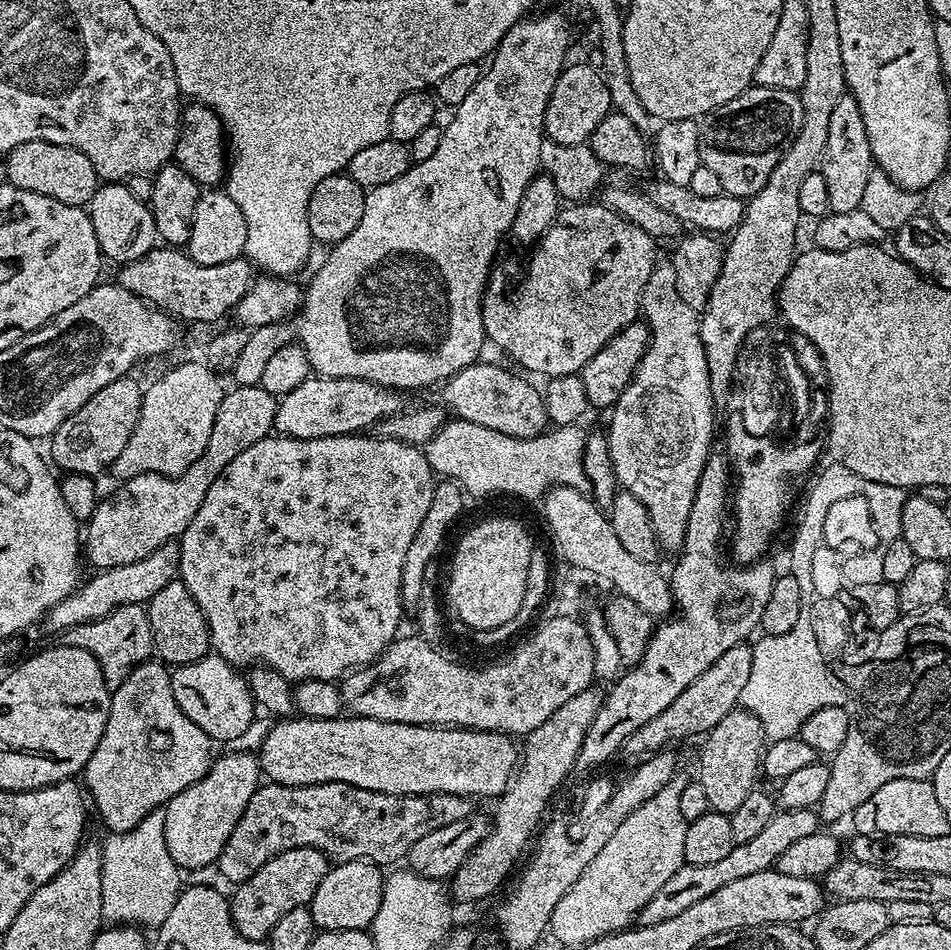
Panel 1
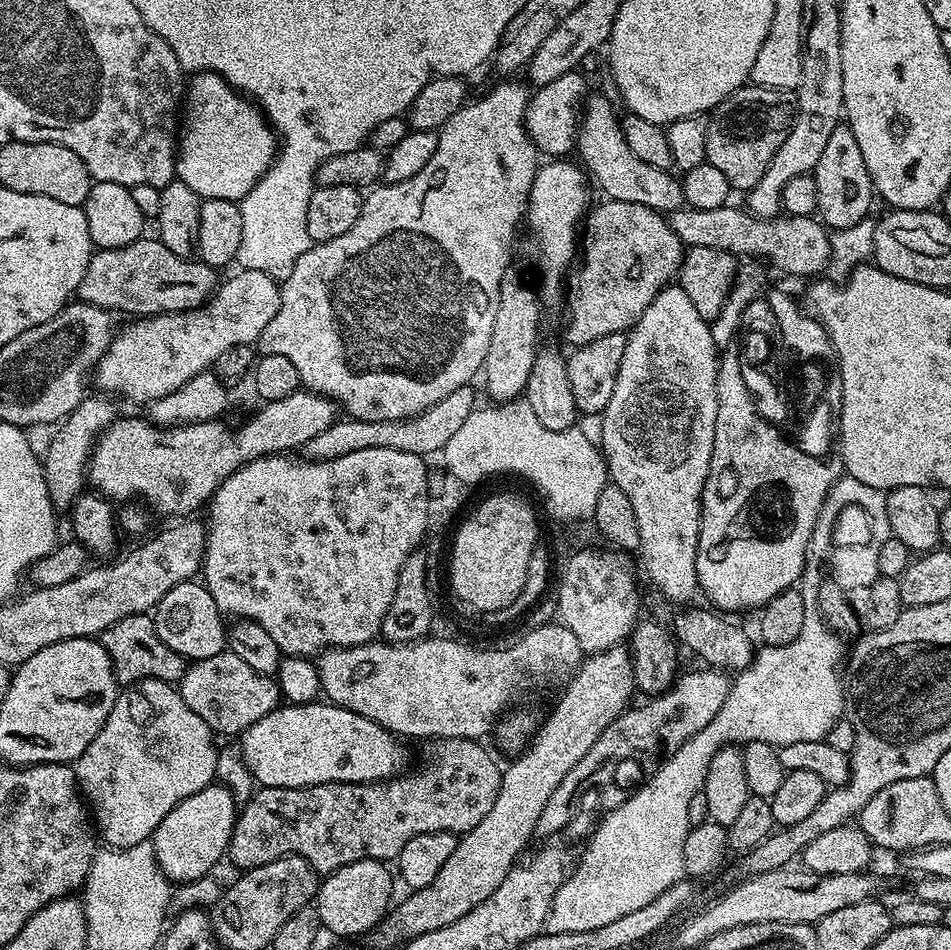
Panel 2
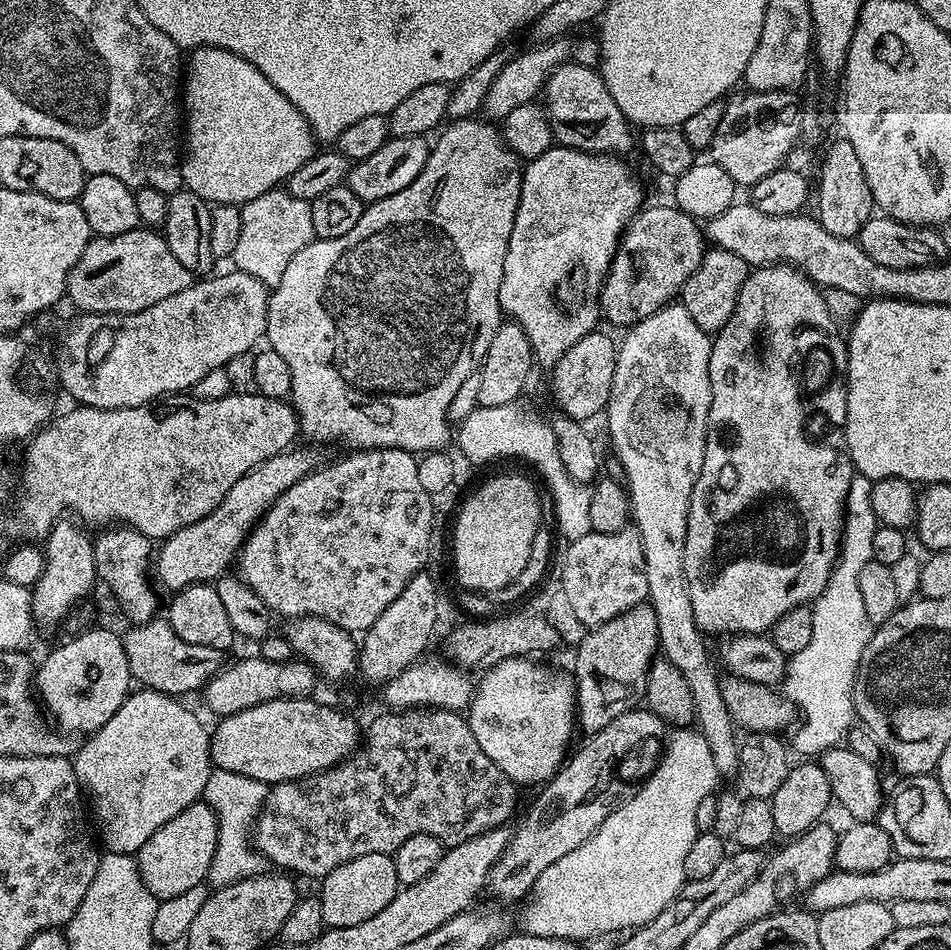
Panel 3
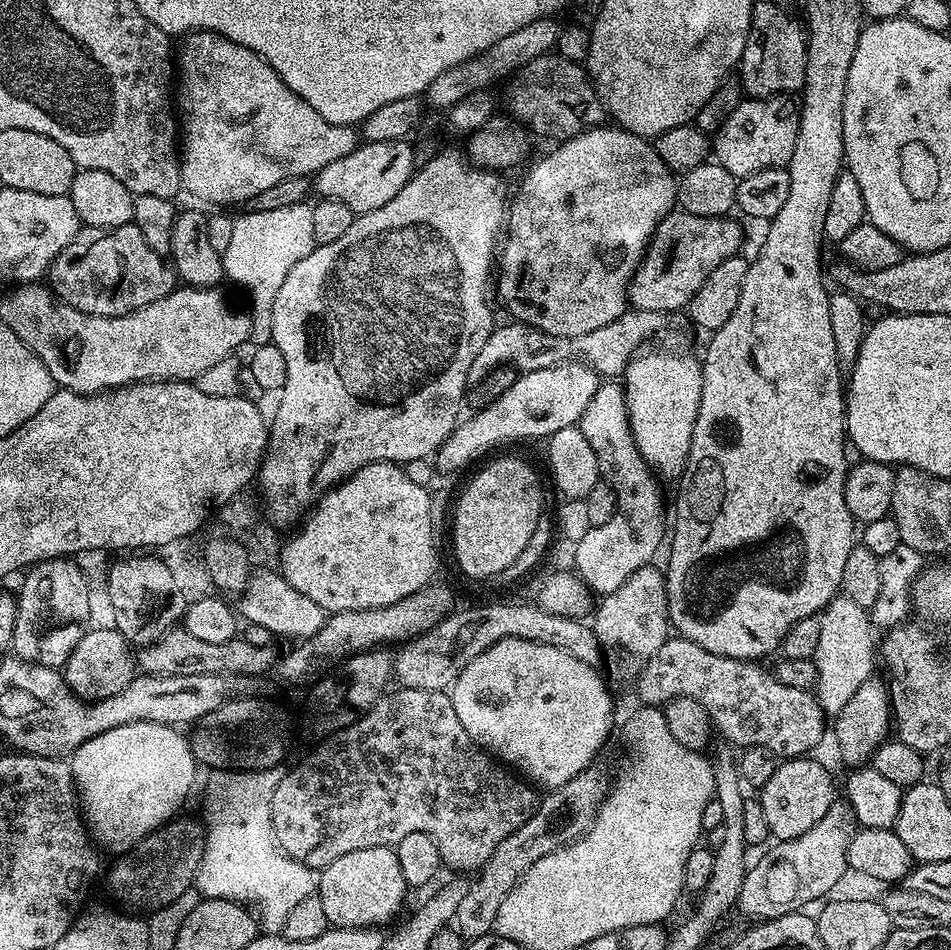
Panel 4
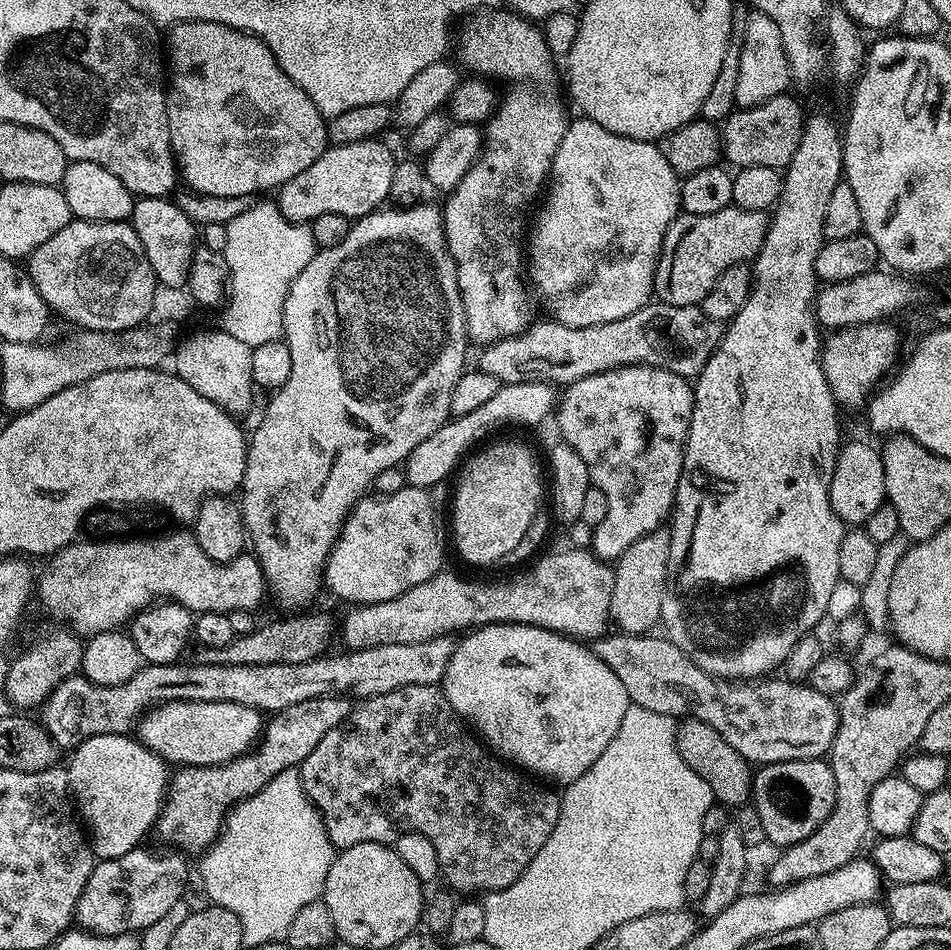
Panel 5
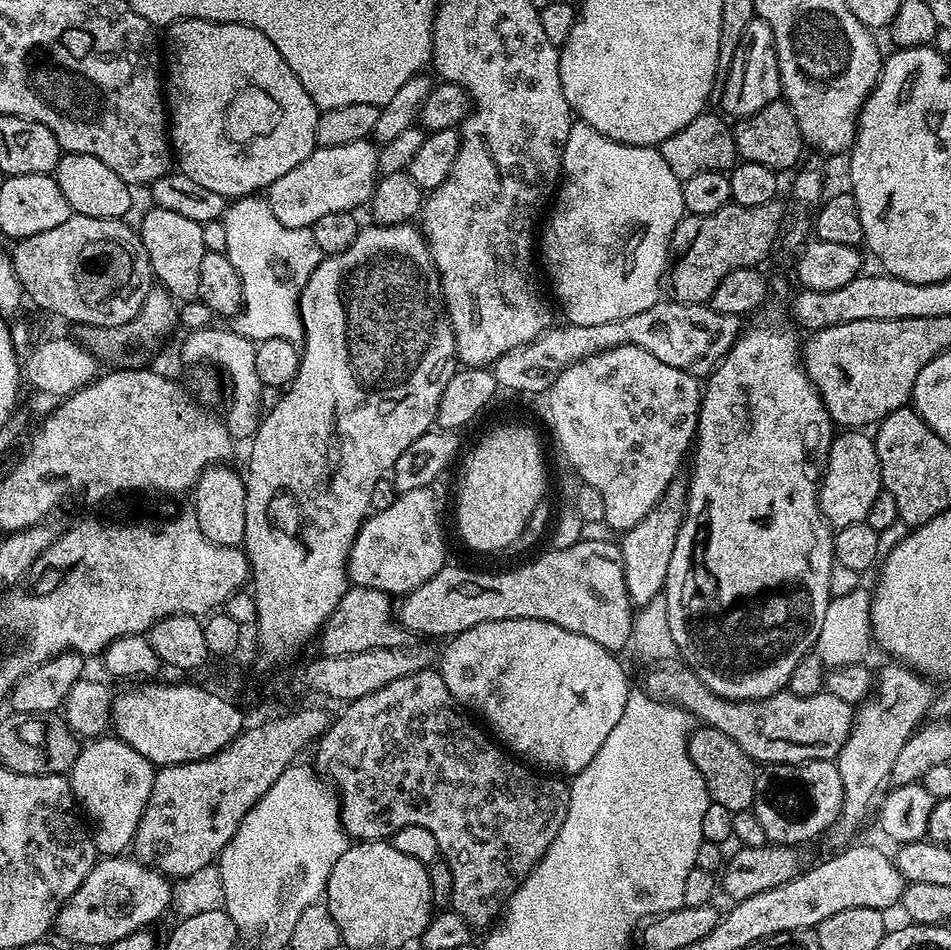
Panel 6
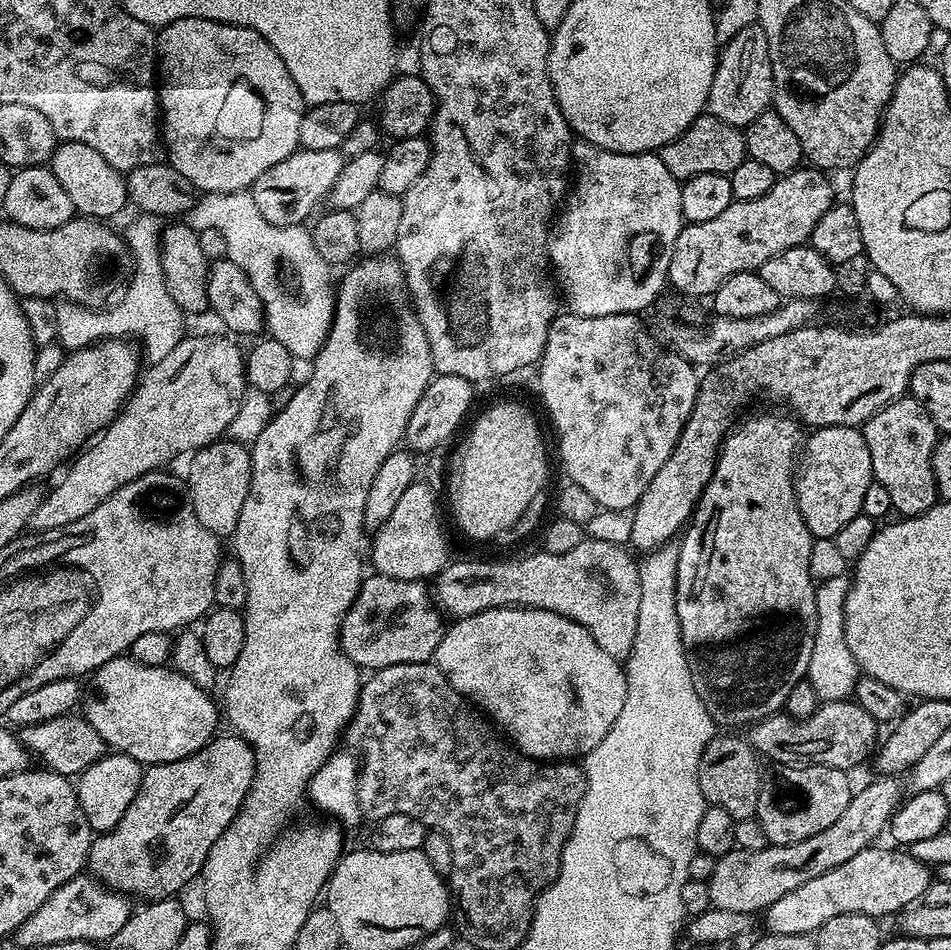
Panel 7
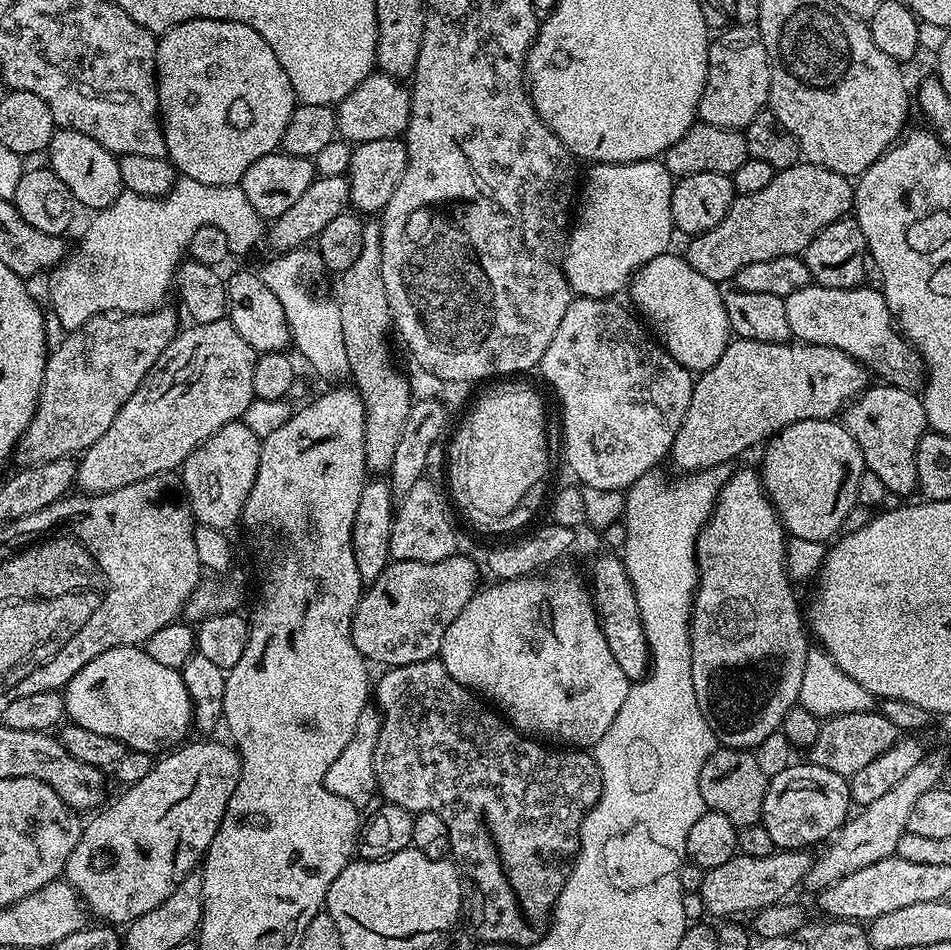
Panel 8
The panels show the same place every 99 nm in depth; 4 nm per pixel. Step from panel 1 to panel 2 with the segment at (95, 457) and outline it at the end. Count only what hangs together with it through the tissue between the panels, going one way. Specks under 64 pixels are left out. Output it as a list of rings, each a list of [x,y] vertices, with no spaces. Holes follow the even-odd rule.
[[[104,394],[95,395],[85,395],[82,403],[71,414],[64,417],[59,427],[55,429],[57,432],[53,434],[48,449],[42,452],[46,490],[50,494],[57,513],[60,514],[67,513],[77,497],[85,491],[86,473],[88,462],[92,458],[92,448],[100,439],[100,435],[118,418],[117,401]]]

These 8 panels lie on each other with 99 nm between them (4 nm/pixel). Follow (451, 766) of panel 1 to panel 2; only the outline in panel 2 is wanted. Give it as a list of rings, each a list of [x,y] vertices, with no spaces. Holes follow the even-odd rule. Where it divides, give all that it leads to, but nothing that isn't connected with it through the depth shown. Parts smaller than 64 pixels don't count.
[[[331,702],[285,703],[258,718],[238,740],[238,751],[257,785],[305,788],[315,784],[371,784],[405,771],[404,748],[381,724]]]

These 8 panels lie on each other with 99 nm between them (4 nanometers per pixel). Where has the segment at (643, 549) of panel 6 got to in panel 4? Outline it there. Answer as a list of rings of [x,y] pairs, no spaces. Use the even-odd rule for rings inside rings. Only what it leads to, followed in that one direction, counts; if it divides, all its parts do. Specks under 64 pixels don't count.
[[[656,566],[639,568],[618,590],[603,597],[595,605],[594,617],[596,621],[591,621],[591,628],[596,632],[596,640],[600,643],[603,655],[608,655],[608,672],[607,675],[613,676],[616,680],[624,680],[635,677],[640,669],[644,667],[646,661],[662,650],[664,643],[670,638],[670,621],[668,618],[668,582],[663,571],[660,572]]]

